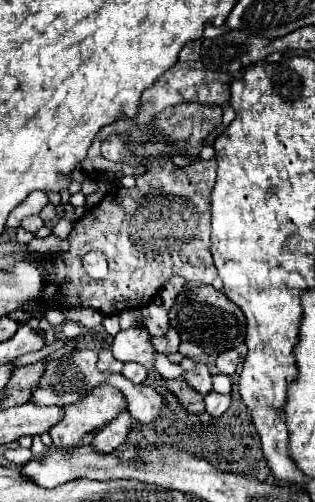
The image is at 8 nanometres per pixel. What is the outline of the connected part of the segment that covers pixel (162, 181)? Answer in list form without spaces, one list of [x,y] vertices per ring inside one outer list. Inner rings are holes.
[[[170,158],[148,168],[144,176],[136,180],[132,190],[116,190],[110,192],[100,206],[86,210],[86,214],[74,224],[68,234],[70,248],[66,252],[58,252],[52,256],[52,270],[46,272],[46,288],[38,298],[38,304],[30,304],[30,308],[22,308],[24,312],[32,312],[38,306],[56,306],[56,308],[78,308],[90,306],[98,312],[110,316],[130,308],[142,308],[148,304],[162,288],[162,284],[172,276],[184,276],[186,280],[212,284],[218,276],[212,254],[210,254],[210,192],[216,182],[216,160],[200,160],[186,168],[176,168]],[[90,250],[100,250],[108,258],[110,274],[104,280],[88,280],[82,268],[82,256]]]

